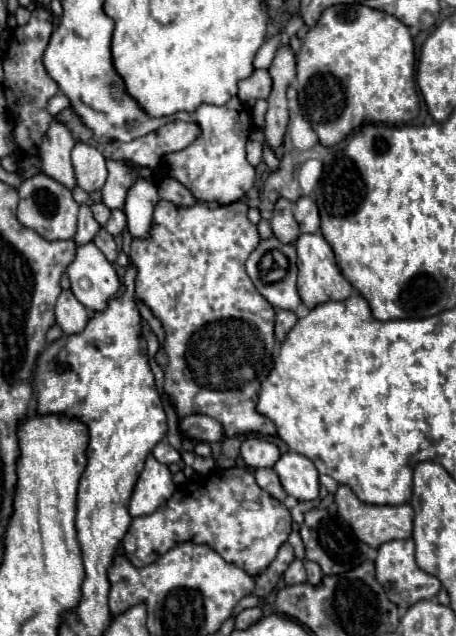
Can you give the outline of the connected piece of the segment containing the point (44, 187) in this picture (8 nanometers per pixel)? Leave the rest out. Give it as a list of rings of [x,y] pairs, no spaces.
[[[33,175],[25,179],[19,187],[19,209],[17,209],[19,223],[25,225],[27,229],[37,231],[47,241],[73,239],[77,231],[77,213],[79,205],[75,203],[71,191],[47,175]]]

